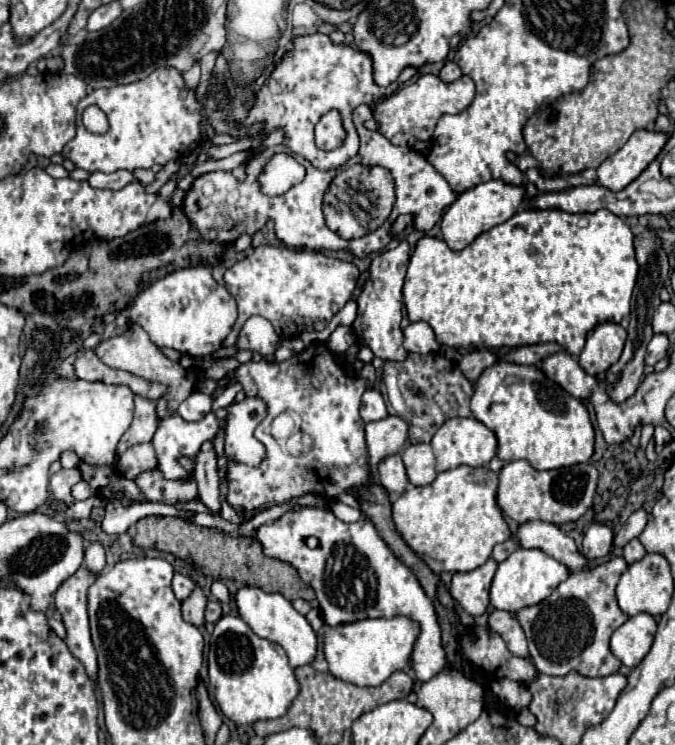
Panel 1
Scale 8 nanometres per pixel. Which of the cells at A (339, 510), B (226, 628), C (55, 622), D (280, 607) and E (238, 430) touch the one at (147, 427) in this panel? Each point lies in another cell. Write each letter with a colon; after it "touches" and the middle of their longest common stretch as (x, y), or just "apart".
A: apart
B: apart
C: apart
D: apart
E: apart

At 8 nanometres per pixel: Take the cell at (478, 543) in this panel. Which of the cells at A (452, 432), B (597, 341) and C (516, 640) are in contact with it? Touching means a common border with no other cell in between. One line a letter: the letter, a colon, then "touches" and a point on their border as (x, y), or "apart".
A: touches (462, 465)
B: apart
C: apart

